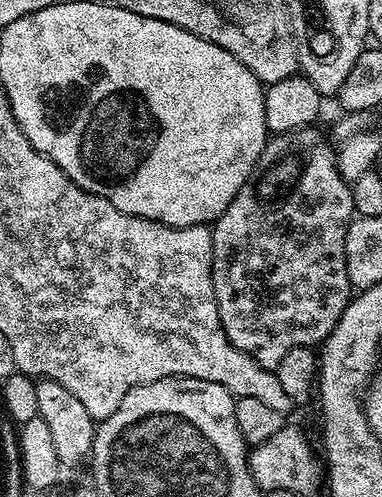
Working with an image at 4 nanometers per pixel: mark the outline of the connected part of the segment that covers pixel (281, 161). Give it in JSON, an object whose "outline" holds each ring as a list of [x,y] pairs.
{"outline":[[[309,126],[293,132],[275,133],[264,145],[252,171],[251,182],[244,184],[242,190],[238,190],[234,202],[230,202],[230,206],[226,206],[226,210],[211,225],[212,281],[214,298],[218,302],[218,314],[222,318],[222,330],[226,330],[226,338],[235,348],[242,350],[250,358],[254,358],[254,362],[269,370],[276,369],[278,362],[282,362],[282,354],[290,354],[290,350],[323,345],[325,338],[334,330],[334,326],[338,326],[342,310],[346,310],[349,300],[354,295],[352,283],[346,274],[346,230],[354,219],[352,186],[340,176],[333,145],[328,145],[329,137],[327,135],[324,137],[318,129],[319,127]]]}

